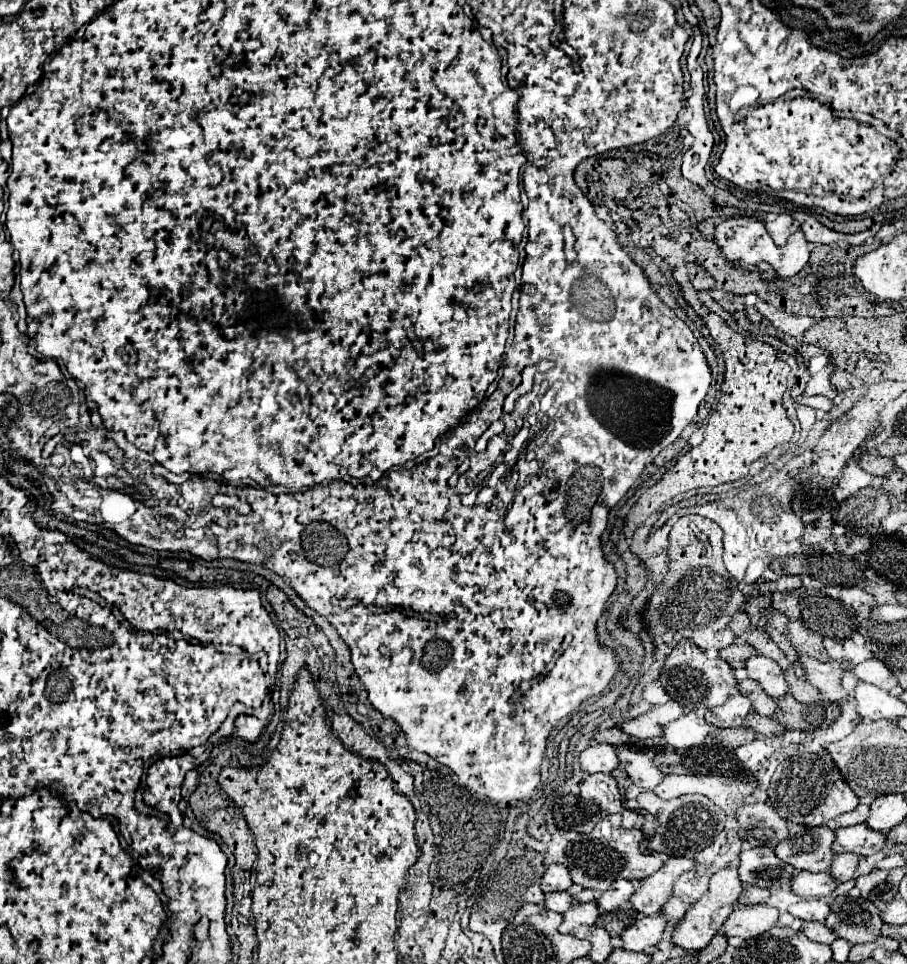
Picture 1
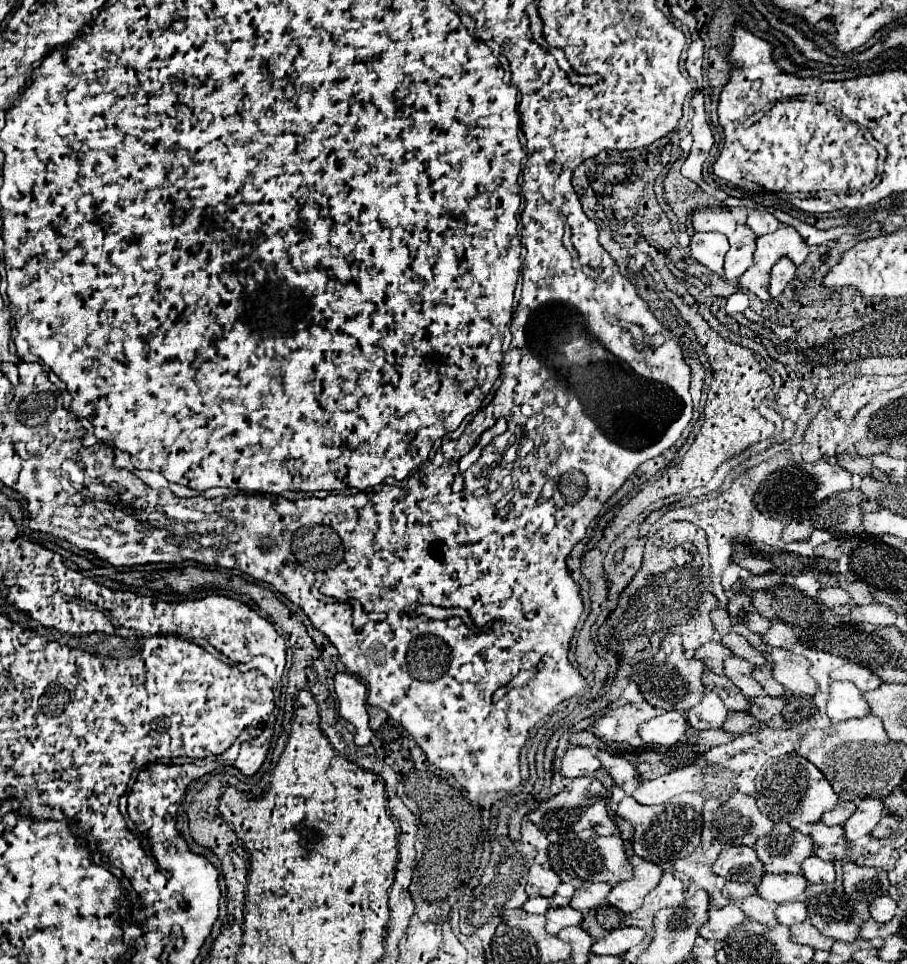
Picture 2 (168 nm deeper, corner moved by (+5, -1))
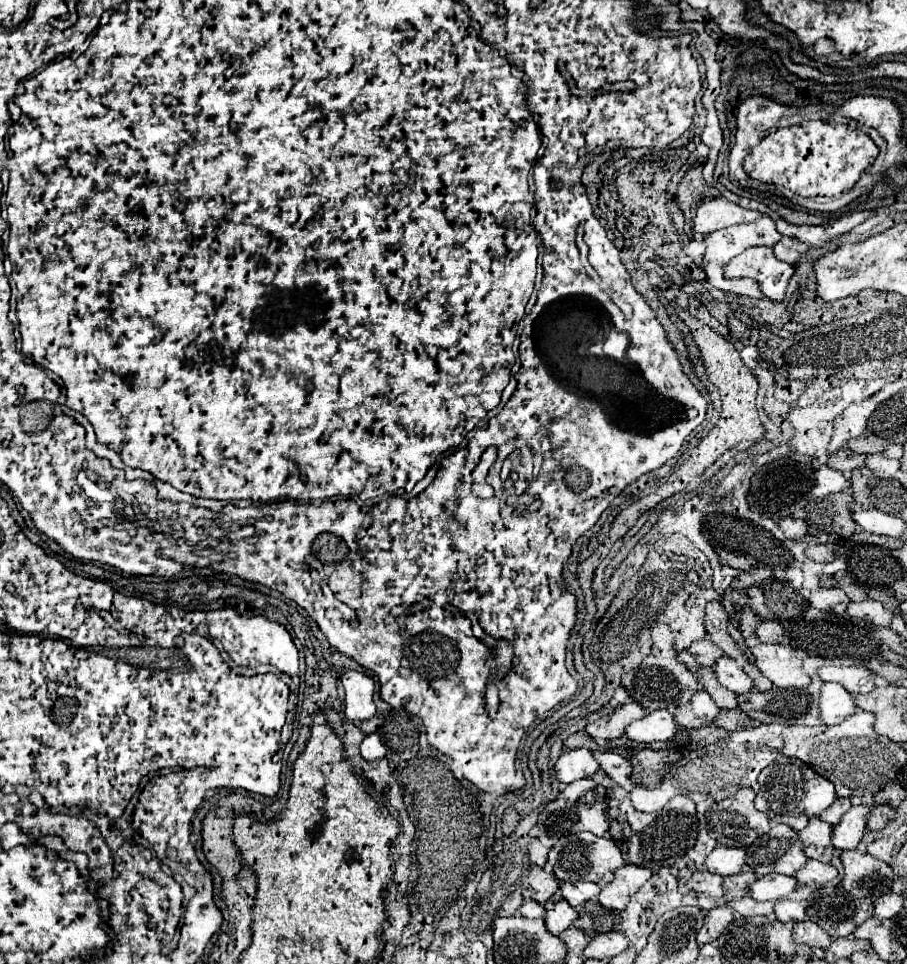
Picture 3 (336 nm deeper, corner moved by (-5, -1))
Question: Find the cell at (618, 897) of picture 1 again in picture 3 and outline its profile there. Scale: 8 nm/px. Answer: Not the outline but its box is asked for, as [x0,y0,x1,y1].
[561,881,601,907]

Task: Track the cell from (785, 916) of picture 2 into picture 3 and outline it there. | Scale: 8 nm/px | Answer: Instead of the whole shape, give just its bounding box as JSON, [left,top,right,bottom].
[775,899,807,923]

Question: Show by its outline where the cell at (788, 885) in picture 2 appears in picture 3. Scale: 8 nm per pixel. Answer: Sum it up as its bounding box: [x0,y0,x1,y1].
[749,875,797,901]

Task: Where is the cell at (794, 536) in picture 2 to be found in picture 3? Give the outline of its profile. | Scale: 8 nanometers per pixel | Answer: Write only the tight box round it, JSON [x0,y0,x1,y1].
[779,519,805,539]

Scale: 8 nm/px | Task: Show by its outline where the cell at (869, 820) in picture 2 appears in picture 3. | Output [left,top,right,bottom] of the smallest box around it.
[833,805,871,849]

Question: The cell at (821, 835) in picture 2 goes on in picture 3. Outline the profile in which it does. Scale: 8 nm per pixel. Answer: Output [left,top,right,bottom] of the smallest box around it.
[799,817,835,863]

